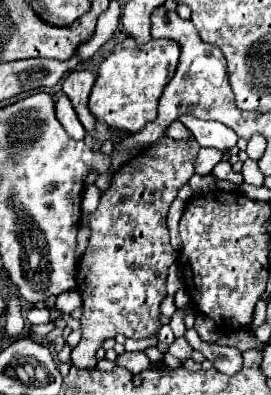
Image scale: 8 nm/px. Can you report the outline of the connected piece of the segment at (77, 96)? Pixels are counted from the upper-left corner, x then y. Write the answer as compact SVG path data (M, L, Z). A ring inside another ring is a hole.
M73 70L67 74L67 78L63 82L63 92L69 96L75 112L87 132L93 132L95 122L97 122L87 108L87 100L89 100L93 82L95 82L95 74L91 70Z

